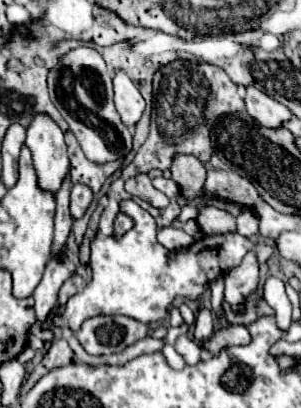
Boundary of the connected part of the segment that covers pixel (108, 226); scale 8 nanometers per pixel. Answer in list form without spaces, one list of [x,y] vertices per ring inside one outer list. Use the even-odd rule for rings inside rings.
[[[173,61],[167,67],[159,69],[153,77],[151,133],[147,141],[141,145],[141,149],[137,151],[133,163],[123,169],[121,177],[109,189],[107,207],[101,215],[99,231],[103,235],[113,235],[113,221],[119,213],[119,201],[127,199],[123,183],[129,177],[147,173],[151,169],[169,169],[173,157],[177,155],[193,155],[201,163],[207,163],[211,159],[211,147],[209,147],[211,117],[217,117],[223,113],[237,113],[243,109],[245,109],[245,103],[243,103],[243,97],[239,95],[239,87],[227,77],[227,73],[221,67],[207,65],[207,63],[199,65],[189,61]]]

